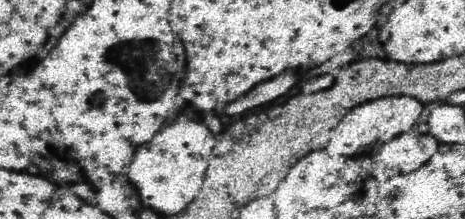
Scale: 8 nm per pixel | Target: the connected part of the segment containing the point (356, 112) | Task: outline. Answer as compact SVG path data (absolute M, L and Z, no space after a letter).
M386 96L378 100L370 100L366 104L356 106L350 110L338 126L332 130L330 136L330 150L342 156L356 156L356 154L366 154L378 150L384 142L396 138L398 134L408 132L420 118L422 114L422 102L418 102L412 96Z

